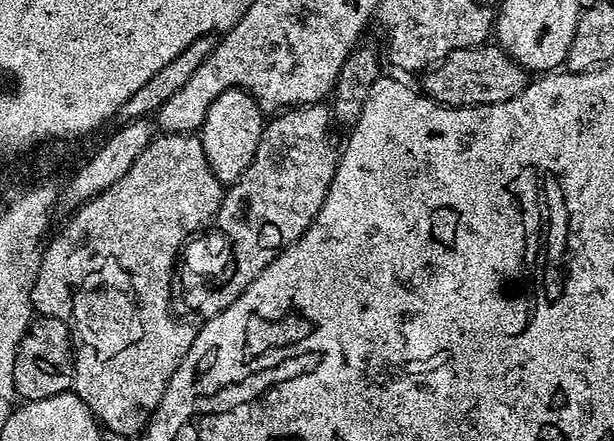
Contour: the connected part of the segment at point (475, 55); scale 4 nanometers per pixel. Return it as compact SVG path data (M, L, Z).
M496 44L456 50L435 66L423 71L423 93L442 106L489 106L510 100L523 92L530 81L529 71L519 66Z

